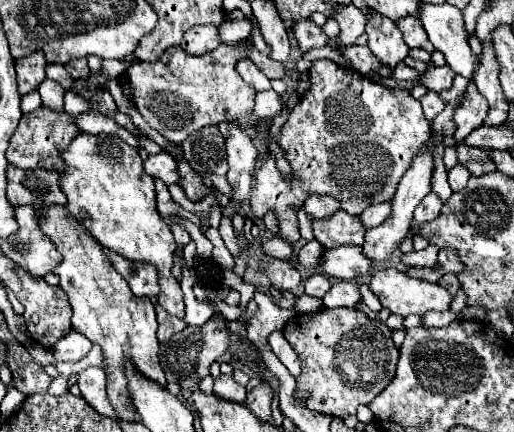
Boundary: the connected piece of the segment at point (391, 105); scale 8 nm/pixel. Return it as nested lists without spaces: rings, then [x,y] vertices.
[[[329,59],[315,61],[307,75],[311,87],[299,97],[299,103],[291,109],[289,121],[277,137],[291,165],[291,177],[283,179],[275,167],[275,157],[269,151],[273,135],[267,133],[263,137],[267,155],[255,171],[255,183],[249,195],[253,217],[263,219],[267,211],[273,211],[277,215],[279,237],[291,245],[301,239],[297,211],[303,207],[307,195],[331,195],[355,217],[369,205],[391,201],[401,175],[415,153],[429,141],[431,131],[421,103],[405,89],[377,85],[359,71]]]

